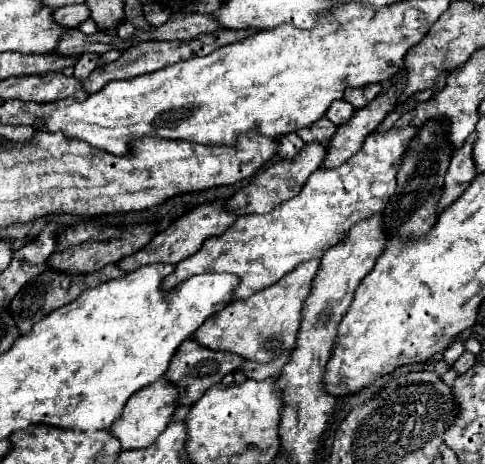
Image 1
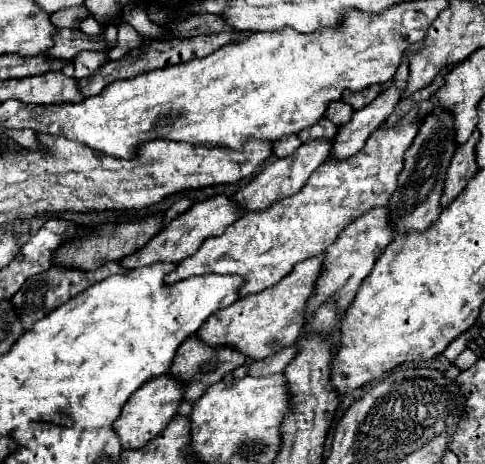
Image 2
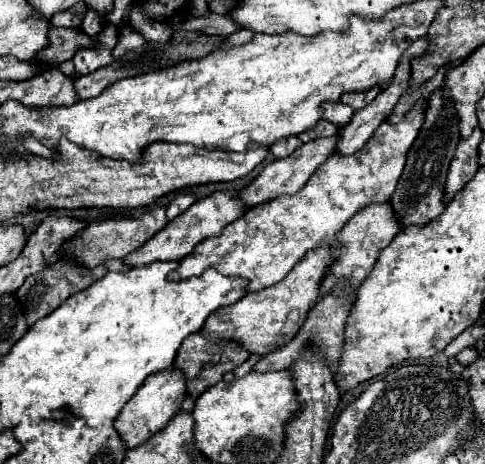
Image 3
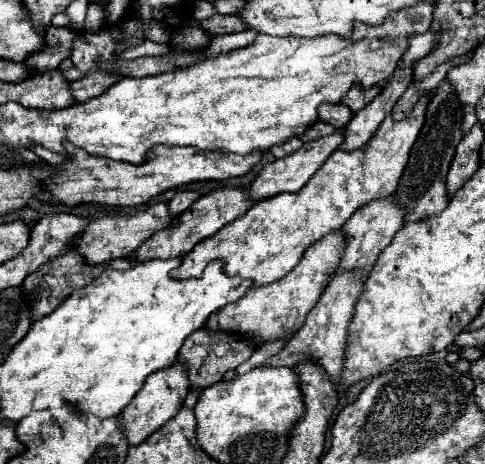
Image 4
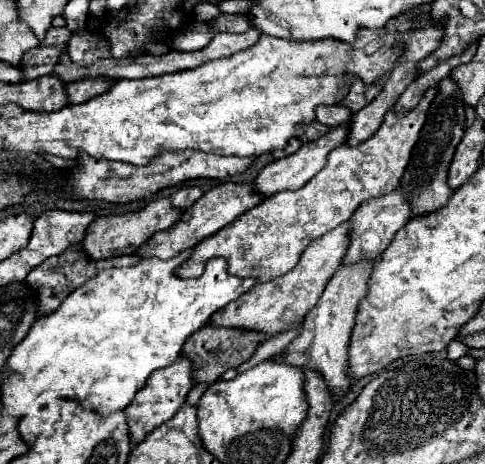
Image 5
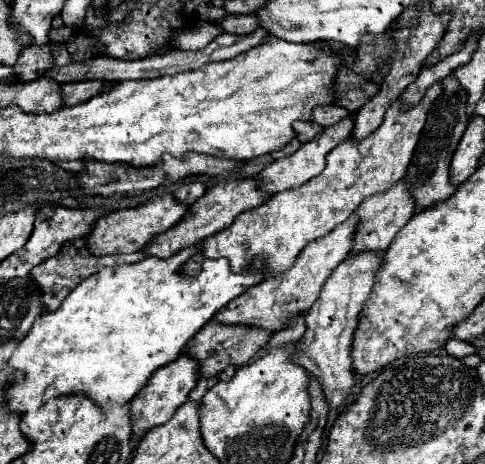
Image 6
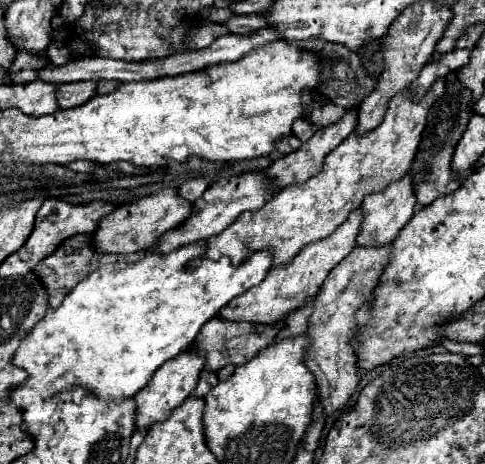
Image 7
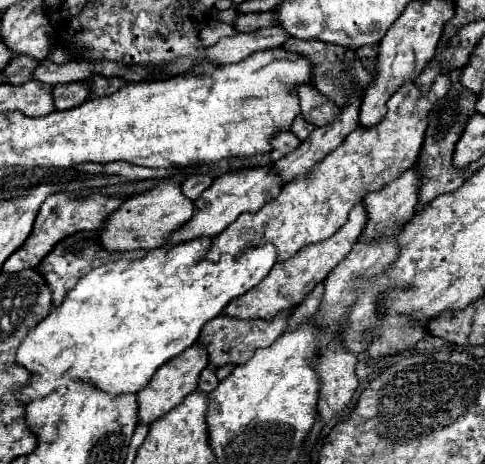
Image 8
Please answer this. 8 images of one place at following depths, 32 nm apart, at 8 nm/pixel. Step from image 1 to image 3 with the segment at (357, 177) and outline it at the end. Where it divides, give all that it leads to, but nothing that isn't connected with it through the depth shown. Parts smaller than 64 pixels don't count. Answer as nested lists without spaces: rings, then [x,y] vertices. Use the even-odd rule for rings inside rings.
[[[424,114],[398,124],[384,120],[362,150],[350,156],[334,152],[310,176],[300,192],[250,208],[244,216],[240,216],[240,220],[228,224],[220,236],[202,240],[192,254],[180,260],[180,266],[172,270],[168,278],[184,280],[202,274],[208,266],[216,266],[222,274],[244,276],[250,280],[248,290],[260,290],[280,282],[310,248],[334,238],[356,212],[372,202],[384,202],[392,196],[396,180],[404,170],[408,148],[414,144],[422,122]]]

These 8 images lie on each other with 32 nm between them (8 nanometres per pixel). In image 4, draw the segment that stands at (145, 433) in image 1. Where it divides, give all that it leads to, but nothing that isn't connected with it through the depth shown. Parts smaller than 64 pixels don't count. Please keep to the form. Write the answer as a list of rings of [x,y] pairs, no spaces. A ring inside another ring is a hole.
[[[176,362],[170,368],[164,368],[160,372],[154,372],[152,376],[148,376],[146,384],[142,386],[142,390],[134,396],[134,400],[122,410],[122,424],[124,424],[124,432],[126,432],[126,440],[130,446],[138,446],[140,442],[144,442],[154,430],[158,430],[160,426],[164,426],[172,416],[178,414],[178,410],[184,404],[184,398],[190,390],[190,380],[188,380],[188,372],[186,366]]]

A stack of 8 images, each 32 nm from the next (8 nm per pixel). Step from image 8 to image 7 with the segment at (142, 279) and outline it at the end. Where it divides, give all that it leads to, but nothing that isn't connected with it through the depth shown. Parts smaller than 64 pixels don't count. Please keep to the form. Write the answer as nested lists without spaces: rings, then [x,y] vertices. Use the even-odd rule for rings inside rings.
[[[198,240],[168,256],[146,252],[138,262],[102,264],[80,280],[64,302],[28,332],[14,354],[14,366],[28,372],[28,380],[12,390],[12,400],[22,408],[22,416],[70,384],[80,384],[112,400],[134,396],[164,362],[190,348],[200,328],[218,316],[220,308],[260,284],[274,260],[270,248],[252,252],[238,266],[228,256],[212,262],[204,254],[206,240]],[[192,260],[200,260],[200,264],[190,266]]]

